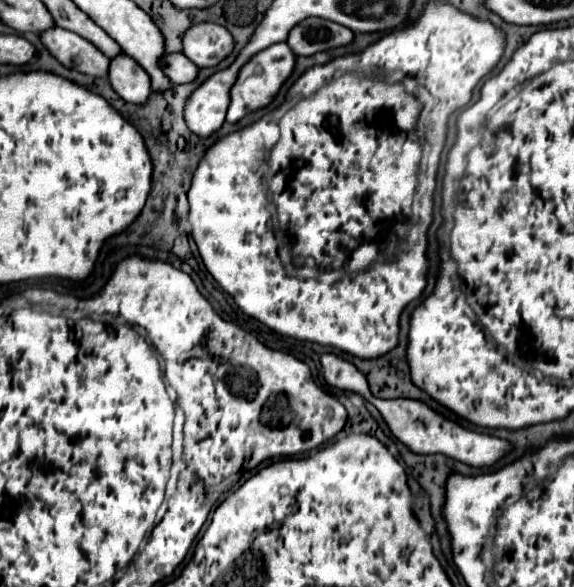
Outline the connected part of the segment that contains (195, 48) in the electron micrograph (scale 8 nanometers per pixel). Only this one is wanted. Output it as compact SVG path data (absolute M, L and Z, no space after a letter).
M212 22L192 26L184 34L184 56L188 56L198 68L212 68L220 64L234 50L232 34Z

